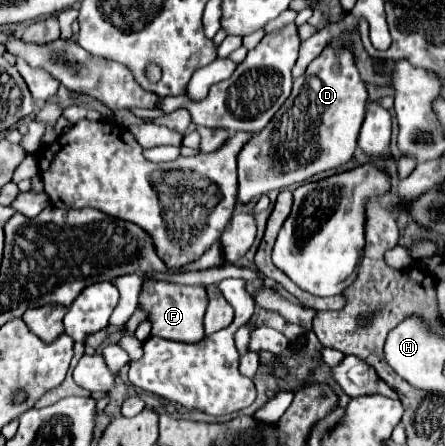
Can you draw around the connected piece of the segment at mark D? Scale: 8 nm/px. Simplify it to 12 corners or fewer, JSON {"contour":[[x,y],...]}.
{"contour":[[329,44],[239,154],[237,204],[345,164],[367,90]]}

